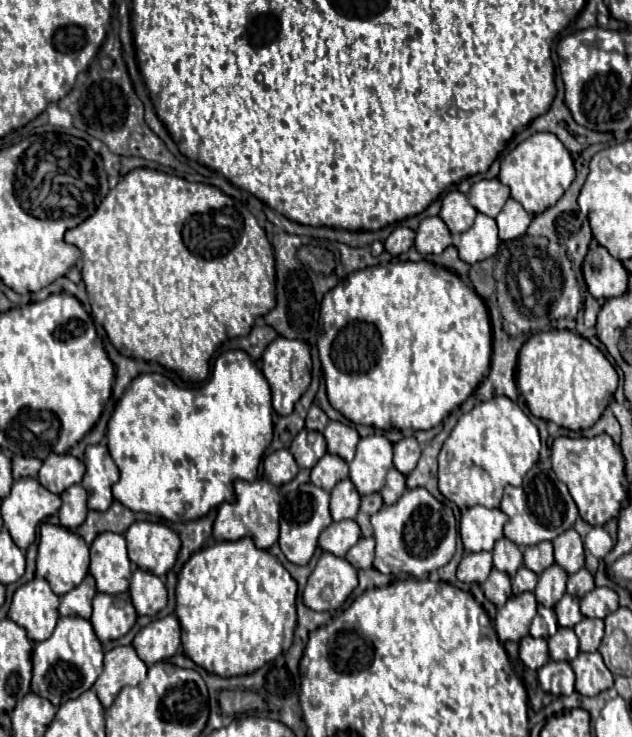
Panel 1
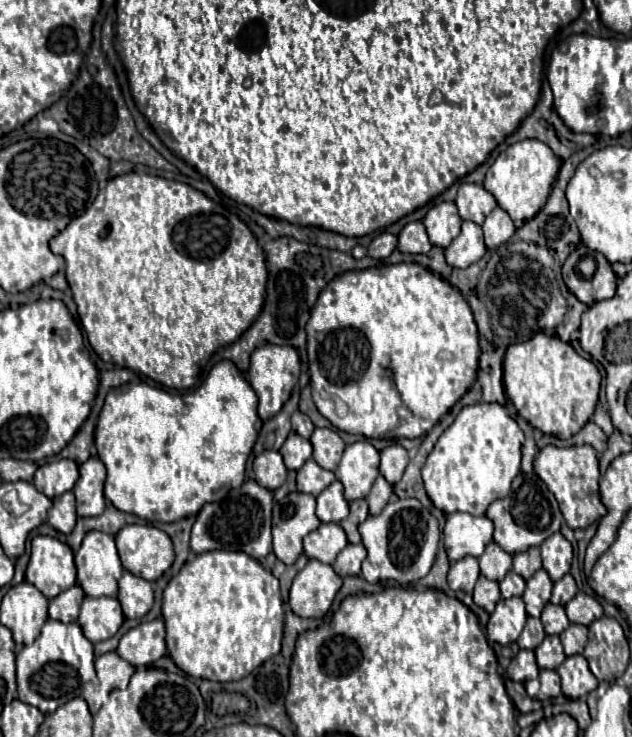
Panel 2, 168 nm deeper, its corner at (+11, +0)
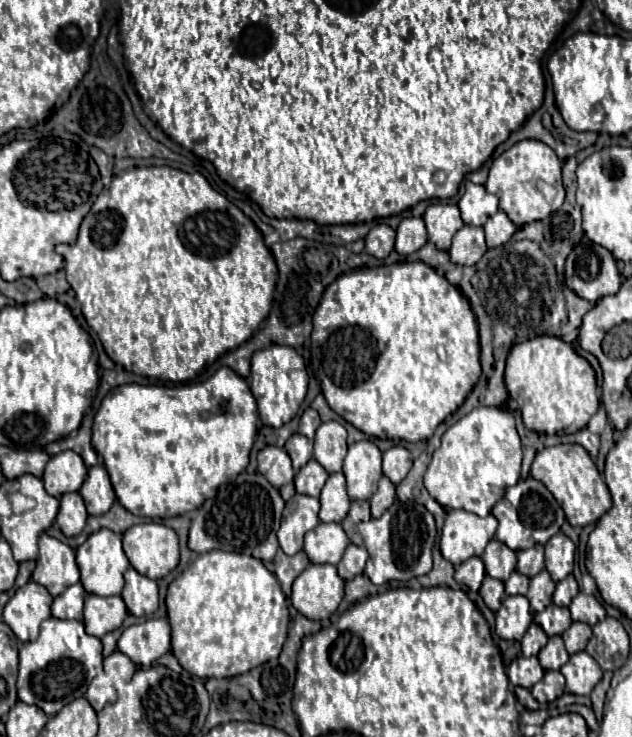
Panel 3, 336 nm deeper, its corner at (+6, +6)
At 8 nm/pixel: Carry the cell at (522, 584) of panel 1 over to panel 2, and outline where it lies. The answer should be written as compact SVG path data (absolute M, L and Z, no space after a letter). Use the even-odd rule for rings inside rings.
M509 571L505 575L505 579L501 581L501 597L515 597L515 595L523 595L525 591L525 579L513 571Z

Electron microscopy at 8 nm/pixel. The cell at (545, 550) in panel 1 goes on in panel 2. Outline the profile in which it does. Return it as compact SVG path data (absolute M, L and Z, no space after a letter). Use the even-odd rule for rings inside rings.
M531 547L523 553L515 553L513 555L513 571L517 571L525 581L537 571L541 569L541 555L539 555L539 547Z

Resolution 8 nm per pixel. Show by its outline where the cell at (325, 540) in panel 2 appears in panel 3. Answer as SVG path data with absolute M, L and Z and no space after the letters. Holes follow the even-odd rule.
M320 523L316 529L306 533L304 551L312 563L338 565L348 543L350 541L338 523Z

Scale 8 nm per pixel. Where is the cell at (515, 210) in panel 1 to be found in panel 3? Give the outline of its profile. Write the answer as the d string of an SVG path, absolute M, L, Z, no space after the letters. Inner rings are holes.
M498 211L494 217L490 217L490 221L486 221L484 225L484 233L486 233L486 245L488 247L498 247L504 245L516 231L516 225L506 217L506 213Z

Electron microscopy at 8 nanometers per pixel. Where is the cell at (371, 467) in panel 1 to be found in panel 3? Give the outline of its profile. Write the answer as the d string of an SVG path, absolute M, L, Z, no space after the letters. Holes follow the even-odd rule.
M358 441L348 447L344 475L350 499L370 499L382 477L382 453L372 441Z

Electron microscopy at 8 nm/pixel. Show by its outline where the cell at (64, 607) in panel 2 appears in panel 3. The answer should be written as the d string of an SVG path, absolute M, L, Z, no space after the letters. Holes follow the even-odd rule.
M80 583L68 587L62 595L58 595L52 603L52 615L56 619L76 619L82 621L82 609L84 609L84 597L86 591Z

